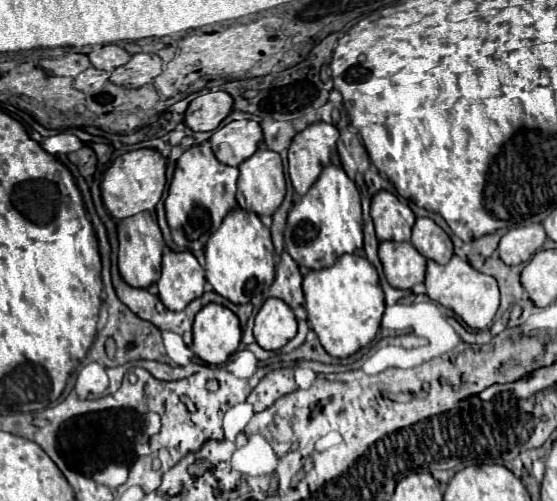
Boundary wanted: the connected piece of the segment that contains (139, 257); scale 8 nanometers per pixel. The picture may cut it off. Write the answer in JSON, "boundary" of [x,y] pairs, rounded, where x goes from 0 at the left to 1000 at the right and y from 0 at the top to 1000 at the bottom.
{"boundary":[[[262,425],[262,429],[219,437],[212,445],[212,477],[215,477],[212,537],[215,537],[219,557],[226,557],[226,565],[233,565],[233,573],[269,573],[273,565],[280,565],[284,549],[287,549],[287,517],[291,517],[294,477],[291,477],[287,453],[273,437],[273,429]]]}

